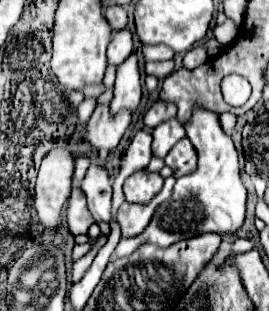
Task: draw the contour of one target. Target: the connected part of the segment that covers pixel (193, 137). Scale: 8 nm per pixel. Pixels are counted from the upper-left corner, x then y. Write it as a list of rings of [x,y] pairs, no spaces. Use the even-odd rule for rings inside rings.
[[[200,108],[192,114],[192,120],[184,128],[186,128],[186,136],[190,138],[190,142],[194,144],[198,152],[196,172],[176,180],[172,196],[156,208],[146,230],[132,240],[124,240],[122,250],[118,246],[114,252],[116,256],[130,256],[144,242],[152,242],[160,248],[168,248],[174,242],[194,238],[204,232],[216,232],[216,234],[228,232],[230,234],[242,226],[244,212],[246,212],[246,188],[240,178],[238,152],[230,136],[222,132],[218,114]]]

